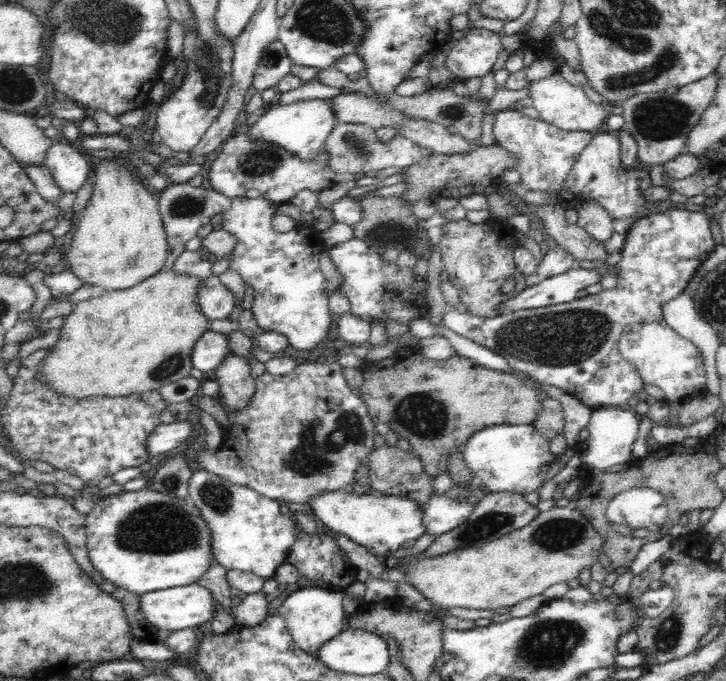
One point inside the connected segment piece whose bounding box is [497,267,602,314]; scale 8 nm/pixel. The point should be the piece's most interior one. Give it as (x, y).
(560, 289)

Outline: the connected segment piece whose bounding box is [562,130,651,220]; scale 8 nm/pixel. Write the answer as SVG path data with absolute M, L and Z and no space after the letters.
M600 130L594 140L589 143L575 159L574 166L566 174L566 180L562 182L562 189L570 190L578 198L576 200L598 201L612 220L614 218L626 218L634 216L636 220L646 216L642 210L642 192L650 188L650 172L642 170L622 170L620 168L620 140L616 134L608 134Z

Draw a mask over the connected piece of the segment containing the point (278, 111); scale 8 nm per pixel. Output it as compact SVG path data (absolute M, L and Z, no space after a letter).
M328 98L320 100L298 100L294 104L276 104L260 115L258 120L250 127L250 136L257 142L269 142L293 151L300 158L310 162L318 150L323 148L323 142L330 136L336 126L335 114Z

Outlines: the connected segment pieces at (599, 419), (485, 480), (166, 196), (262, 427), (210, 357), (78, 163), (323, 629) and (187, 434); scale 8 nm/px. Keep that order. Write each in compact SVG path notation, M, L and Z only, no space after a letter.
M607 407L594 409L587 429L588 438L578 442L580 460L594 471L606 471L616 465L622 465L631 458L632 443L638 432L638 415L629 407Z
M501 424L477 430L463 444L462 451L466 467L472 471L473 477L482 480L482 486L488 487L490 493L525 495L542 487L551 464L557 462L550 451L550 443L533 424Z
M198 181L191 183L168 183L165 189L157 193L159 211L169 241L169 253L165 265L160 271L170 270L174 261L185 251L186 242L197 235L198 228L209 222L215 214L223 214L230 208L232 199L212 189L202 187Z
M304 362L300 364L297 368L294 368L290 374L286 376L279 376L274 374L260 374L255 379L256 392L254 392L254 398L250 400L250 406L246 406L246 410L230 410L227 403L220 398L220 405L226 409L226 418L228 418L228 428L223 432L223 441L217 448L217 450L211 450L207 446L202 448L198 452L196 462L204 468L207 472L211 474L216 474L218 477L224 478L226 481L240 486L247 486L252 490L262 494L262 496L277 499L281 502L287 502L292 506L298 508L308 506L309 502L317 497L318 493L333 493L334 491L344 491L348 484L354 484L356 488L356 483L354 483L354 472L356 468L366 460L366 457L372 453L372 450L376 448L376 442L374 442L374 436L376 436L376 431L374 426L372 426L373 419L370 418L369 411L366 409L366 404L362 402L360 396L352 394L350 386L346 384L346 379L343 376L343 369L340 367L338 362L332 362L332 364L326 362Z
M206 331L193 350L194 369L202 373L214 371L233 353L230 339L215 331Z
M66 140L61 142L52 142L48 148L47 155L45 156L45 165L50 169L56 186L61 188L63 194L67 192L78 192L84 183L88 180L90 174L90 162L84 153L84 150L79 150L74 147L73 143Z
M307 586L282 596L278 602L279 616L286 619L286 625L294 642L305 653L316 657L320 648L331 638L338 636L344 630L344 604L346 591L336 591L320 586Z
M191 421L162 423L153 430L148 441L145 442L146 450L149 450L150 456L158 456L164 452L175 452L194 434L196 434L196 428Z

